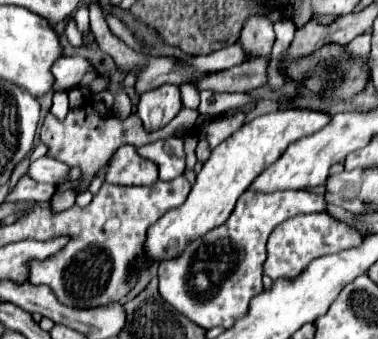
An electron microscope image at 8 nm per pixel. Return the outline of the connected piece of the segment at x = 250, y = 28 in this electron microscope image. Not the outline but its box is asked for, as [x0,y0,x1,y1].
[238,16,276,58]

